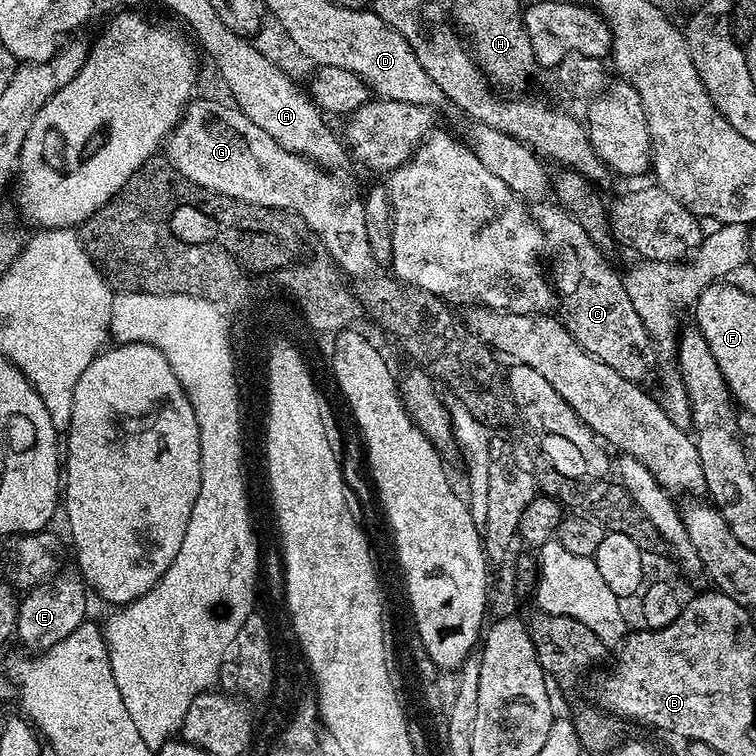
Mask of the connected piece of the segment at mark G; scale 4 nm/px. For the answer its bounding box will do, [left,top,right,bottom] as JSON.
[166,99,374,278]

